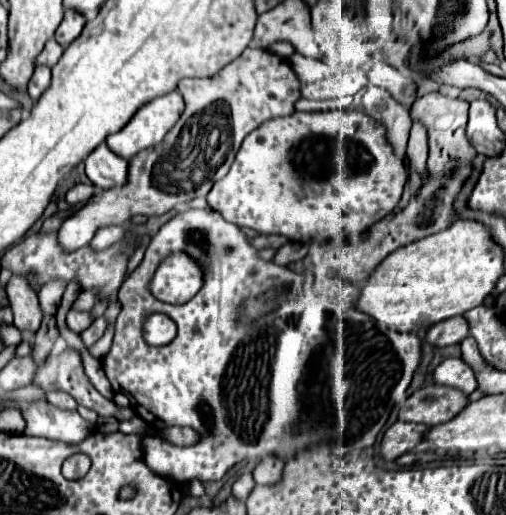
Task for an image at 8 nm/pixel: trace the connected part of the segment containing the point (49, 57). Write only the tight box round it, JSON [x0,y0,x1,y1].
[35,39,63,67]

